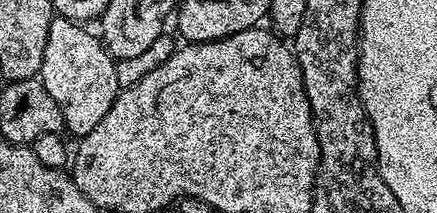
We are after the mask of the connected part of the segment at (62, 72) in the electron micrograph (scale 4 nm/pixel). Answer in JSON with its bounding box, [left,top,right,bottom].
[38,17,122,139]

